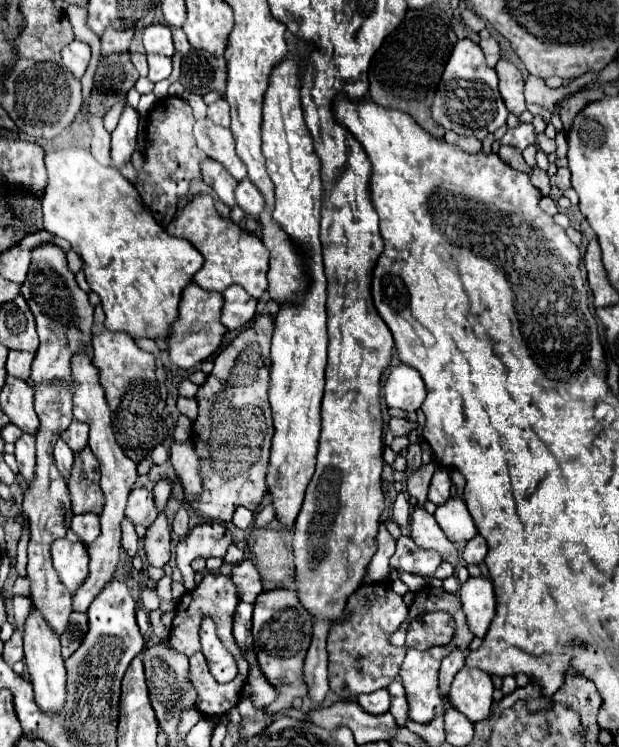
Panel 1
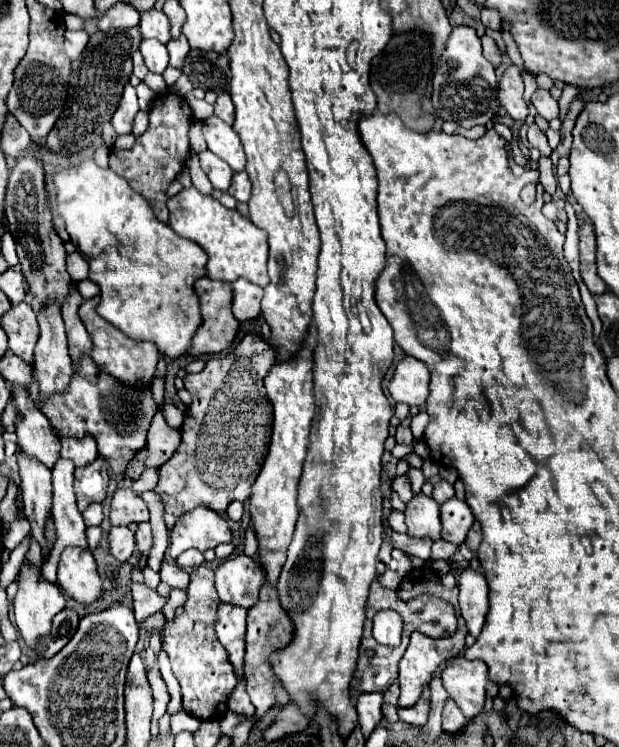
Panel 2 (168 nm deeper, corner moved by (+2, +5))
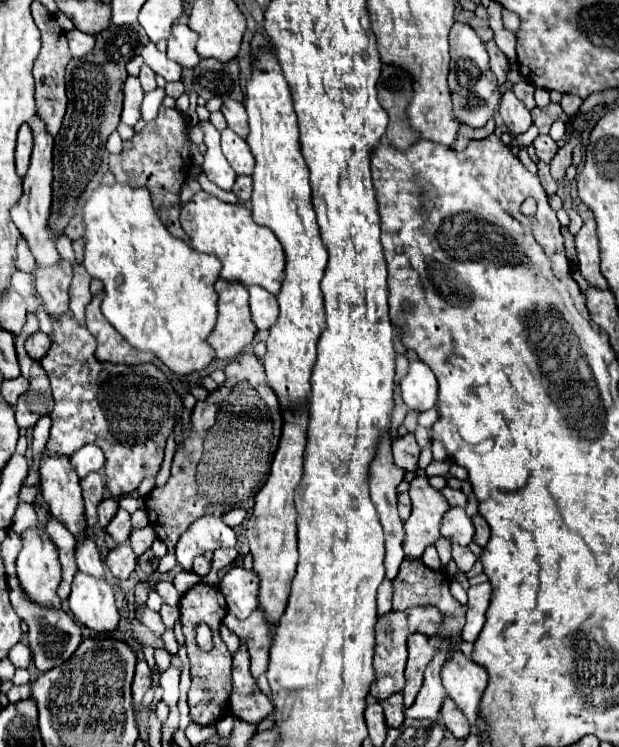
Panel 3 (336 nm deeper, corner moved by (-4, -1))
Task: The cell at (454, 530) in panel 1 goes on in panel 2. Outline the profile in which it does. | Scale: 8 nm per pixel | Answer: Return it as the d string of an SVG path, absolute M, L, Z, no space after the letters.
M450 498L440 506L440 518L442 518L442 538L446 542L452 542L460 546L466 540L466 534L470 526L474 524L474 516L464 500Z

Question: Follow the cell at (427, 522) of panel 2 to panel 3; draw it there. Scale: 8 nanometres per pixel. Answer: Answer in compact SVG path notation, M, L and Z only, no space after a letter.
M416 476L410 482L412 514L406 520L406 556L420 558L424 548L440 538L440 520L450 508L446 498L428 484L426 476Z

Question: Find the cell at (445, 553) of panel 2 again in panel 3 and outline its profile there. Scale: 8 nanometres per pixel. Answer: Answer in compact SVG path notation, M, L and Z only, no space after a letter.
M456 544L452 546L452 558L454 558L454 562L456 562L460 572L468 572L474 566L474 562L476 562L476 556L468 548L456 546Z

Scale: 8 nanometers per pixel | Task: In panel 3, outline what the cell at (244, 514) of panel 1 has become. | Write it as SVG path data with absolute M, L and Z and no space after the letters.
M236 508L236 510L230 510L228 514L224 514L222 516L222 520L230 526L230 528L236 528L236 526L240 526L242 522L244 522L244 518L246 518L246 510L242 510L242 508Z

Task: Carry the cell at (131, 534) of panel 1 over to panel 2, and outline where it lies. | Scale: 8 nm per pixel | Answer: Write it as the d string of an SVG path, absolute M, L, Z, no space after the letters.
M112 526L110 534L110 552L118 562L130 560L134 554L134 532L128 526Z

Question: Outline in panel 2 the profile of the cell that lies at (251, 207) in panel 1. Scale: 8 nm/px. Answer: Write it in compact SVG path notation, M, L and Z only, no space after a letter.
M238 172L232 178L232 186L228 188L228 194L234 196L238 202L248 202L250 200L250 192L252 192L252 184L248 180L246 172Z

